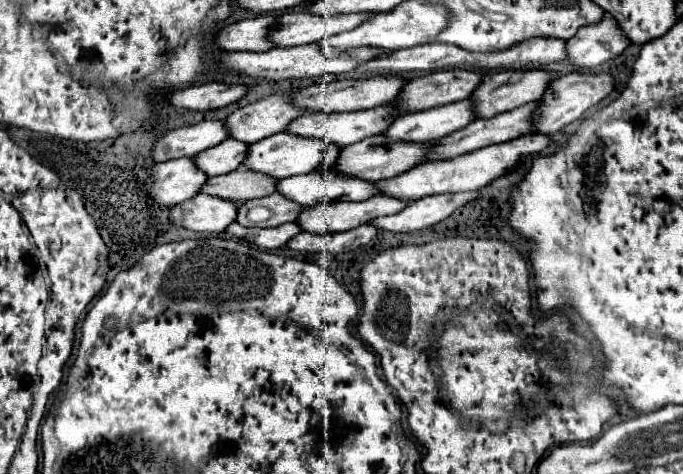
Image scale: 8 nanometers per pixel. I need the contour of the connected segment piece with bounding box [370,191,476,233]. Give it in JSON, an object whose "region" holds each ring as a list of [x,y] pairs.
{"region":[[[476,191],[422,197],[420,201],[408,203],[396,215],[372,219],[370,225],[384,229],[384,231],[392,231],[392,233],[412,233],[412,231],[418,231],[424,227],[432,227],[434,223],[446,219],[454,209],[472,201],[472,197],[476,197]]]}

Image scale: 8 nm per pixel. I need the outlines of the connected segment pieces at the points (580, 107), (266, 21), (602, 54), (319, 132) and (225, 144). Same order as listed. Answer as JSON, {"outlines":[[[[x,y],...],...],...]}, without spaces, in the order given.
{"outlines":[[[[570,73],[570,75],[562,75],[556,77],[554,81],[550,81],[546,93],[540,99],[538,111],[534,115],[534,133],[540,135],[554,135],[556,131],[560,131],[564,125],[580,119],[580,115],[584,111],[588,111],[590,107],[594,107],[596,103],[600,103],[606,95],[610,95],[614,89],[614,79],[612,75],[600,73]]],[[[262,15],[254,19],[244,19],[232,25],[224,25],[216,35],[214,43],[222,51],[264,51],[274,45],[268,45],[266,31],[272,29],[274,17]]],[[[604,15],[600,25],[578,29],[576,35],[566,41],[566,61],[576,71],[590,71],[618,57],[628,45],[630,41],[612,25],[610,15]]],[[[380,107],[366,109],[360,113],[314,113],[314,115],[300,115],[290,121],[286,133],[298,137],[312,137],[322,139],[326,143],[346,147],[374,133],[380,129],[388,129],[388,121],[380,117]]],[[[224,139],[222,143],[218,143],[216,147],[204,149],[202,153],[194,155],[194,165],[204,171],[208,177],[216,177],[216,175],[224,175],[230,173],[234,169],[240,167],[240,161],[244,161],[244,149],[248,145],[240,145],[240,141],[230,141]]]]}

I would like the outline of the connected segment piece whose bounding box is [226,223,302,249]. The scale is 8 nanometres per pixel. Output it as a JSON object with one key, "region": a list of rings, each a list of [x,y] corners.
{"region":[[[230,223],[226,227],[226,231],[232,235],[232,237],[238,237],[238,239],[246,239],[248,243],[254,243],[258,247],[264,247],[264,249],[278,249],[278,247],[284,247],[294,235],[298,235],[302,229],[296,225],[296,223],[288,223],[288,225],[280,225],[276,229],[244,229],[242,225],[236,225],[236,223]]]}

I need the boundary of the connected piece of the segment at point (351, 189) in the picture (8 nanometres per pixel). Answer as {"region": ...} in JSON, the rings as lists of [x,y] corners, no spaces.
{"region":[[[320,173],[280,179],[276,191],[300,207],[336,201],[366,201],[368,197],[378,195],[368,181],[352,181],[352,177],[350,181],[340,181],[340,177],[320,177]]]}

